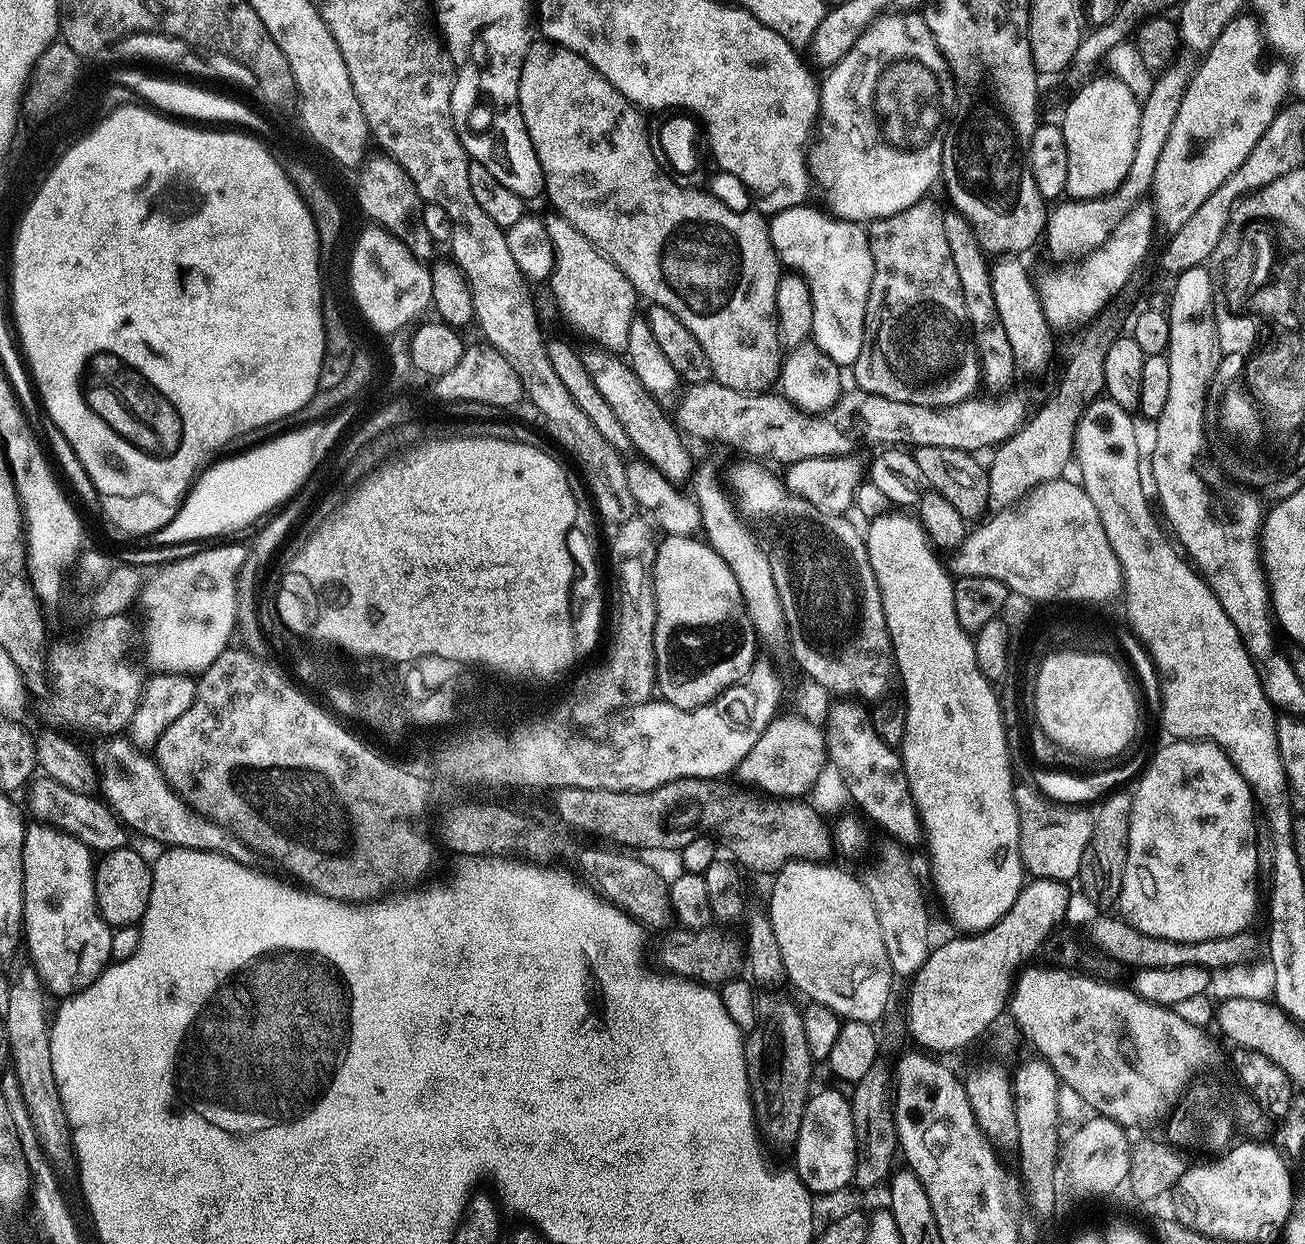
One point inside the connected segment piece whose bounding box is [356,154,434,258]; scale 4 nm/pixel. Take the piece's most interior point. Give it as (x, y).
(386, 194)

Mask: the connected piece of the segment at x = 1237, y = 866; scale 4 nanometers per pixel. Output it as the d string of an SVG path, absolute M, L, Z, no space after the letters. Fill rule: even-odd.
M1172 740L1168 742L1165 748L1160 748L1156 752L1156 757L1149 759L1144 768L1142 775L1139 777L1136 792L1131 793L1132 809L1130 810L1130 822L1128 823L1128 857L1126 858L1126 866L1124 867L1124 877L1122 878L1122 890L1120 891L1120 899L1118 901L1119 915L1127 920L1130 926L1134 926L1138 930L1142 930L1142 934L1150 934L1154 938L1166 938L1174 942L1206 942L1210 938L1226 938L1230 934L1238 934L1239 932L1249 931L1252 919L1256 916L1256 880L1260 876L1257 859L1256 837L1258 829L1256 829L1256 820L1258 824L1258 809L1256 801L1252 799L1252 791L1246 782L1246 778L1242 778L1242 774L1234 766L1234 762L1230 762L1230 758L1217 744L1213 744L1211 740Z

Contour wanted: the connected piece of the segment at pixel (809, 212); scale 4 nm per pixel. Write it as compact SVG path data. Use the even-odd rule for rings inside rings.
M801 206L787 208L775 213L768 225L768 233L776 255L785 269L800 273L810 286L814 302L814 322L811 341L841 366L855 365L858 354L864 345L864 319L866 302L870 298L870 282L874 278L874 258L870 254L868 233L863 223L854 220L841 220L827 211Z

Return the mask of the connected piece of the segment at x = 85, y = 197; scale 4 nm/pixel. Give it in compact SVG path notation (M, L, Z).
M117 114L114 118L114 128L104 128L100 140L88 140L88 148L84 148L82 156L82 172L64 172L64 176L56 176L56 180L50 180L48 196L46 200L40 200L40 208L36 213L36 224L26 224L22 238L20 239L20 256L16 266L16 316L18 328L24 331L24 345L26 352L23 359L34 381L35 391L38 393L39 403L44 404L50 419L56 423L58 431L64 435L66 443L72 447L72 452L77 456L82 465L82 472L95 487L101 484L104 492L120 492L124 484L130 484L134 492L160 492L160 498L176 498L176 492L187 496L190 486L196 483L196 477L200 475L201 466L208 466L221 455L220 452L235 436L244 436L247 432L256 432L267 424L276 424L295 412L300 412L312 400L312 395L317 394L319 389L319 371L322 370L324 356L324 327L323 310L321 308L322 293L320 284L316 281L316 271L320 268L319 234L316 233L315 220L311 217L310 210L304 205L302 198L296 192L290 178L283 170L281 161L268 153L268 148L263 139L252 134L245 134L240 130L212 130L207 132L204 126L189 126L184 122L177 122L167 115L160 114L156 118L146 114Z

